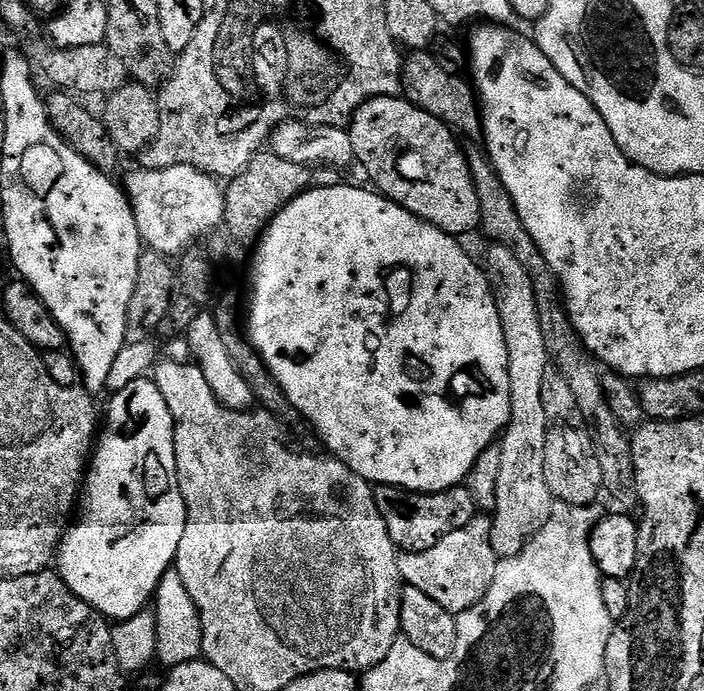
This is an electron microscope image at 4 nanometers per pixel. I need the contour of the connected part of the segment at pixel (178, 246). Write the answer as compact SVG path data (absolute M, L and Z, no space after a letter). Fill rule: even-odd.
M181 164L139 171L122 180L122 187L132 203L141 241L151 251L169 258L179 257L224 224L225 189L205 172Z

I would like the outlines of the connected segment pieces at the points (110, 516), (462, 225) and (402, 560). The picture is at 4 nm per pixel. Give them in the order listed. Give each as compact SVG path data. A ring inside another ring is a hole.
M155 379L130 382L126 390L115 393L111 399L108 421L105 424L103 421L86 472L86 495L82 500L84 517L80 521L77 519L76 528L75 524L69 527L60 541L58 574L77 598L85 600L109 621L119 622L134 618L149 607L162 578L176 563L188 511L182 490L176 484L176 431L170 406L166 406L166 398L162 398L162 390L158 390Z
M379 96L367 100L352 115L350 131L355 163L364 167L365 174L377 184L373 185L381 196L387 196L419 220L457 238L464 238L467 232L475 228L477 231L481 227L482 209L478 206L478 190L474 190L474 178L464 157L461 141L447 124L400 96Z
M478 514L462 530L453 530L430 550L425 552L400 552L397 555L401 581L409 588L422 590L447 612L459 614L484 601L486 590L494 582L498 557L492 545L492 521Z

